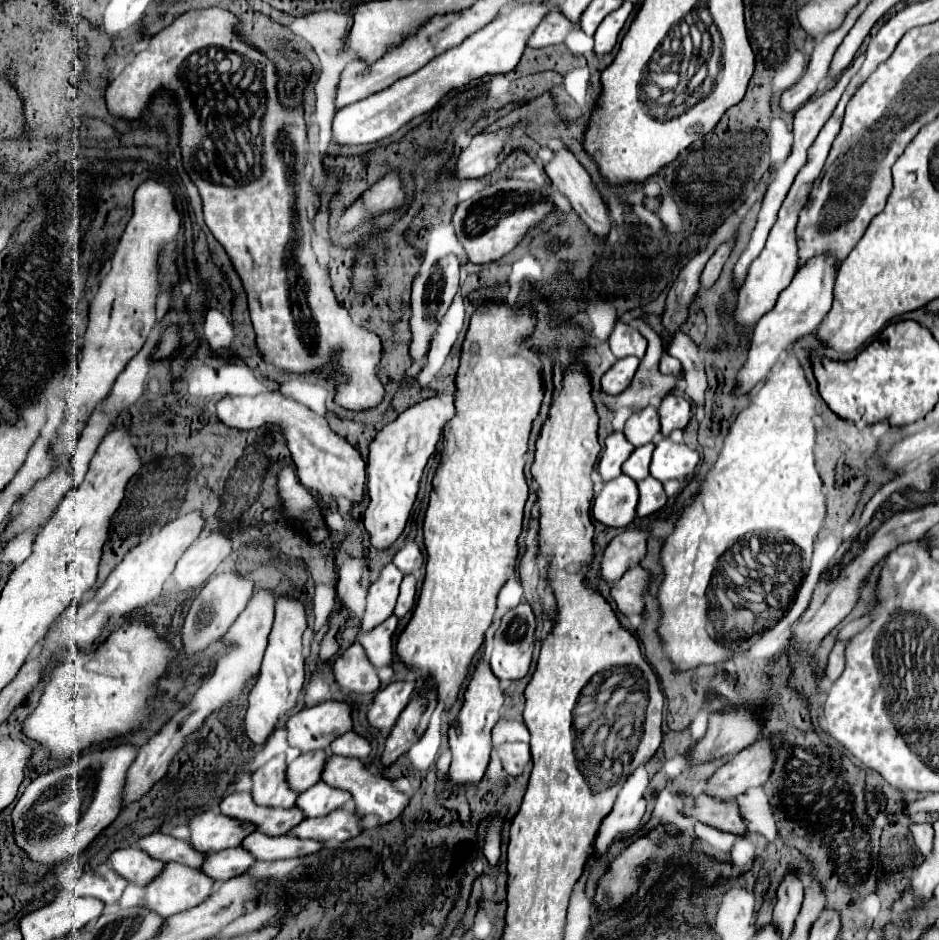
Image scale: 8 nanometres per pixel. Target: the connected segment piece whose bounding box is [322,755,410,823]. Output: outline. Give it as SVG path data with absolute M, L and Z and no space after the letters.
M330 755L326 769L322 773L322 781L326 781L332 787L344 789L352 793L352 799L356 803L356 813L358 815L368 815L374 813L382 819L382 823L390 823L396 817L402 815L402 811L408 807L410 797L402 793L400 789L394 787L394 781L390 777L384 777L380 773L370 773L368 767L356 759L356 757L340 757L340 755Z

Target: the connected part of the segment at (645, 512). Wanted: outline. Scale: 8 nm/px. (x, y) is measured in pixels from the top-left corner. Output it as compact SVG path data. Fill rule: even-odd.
M646 477L638 483L640 489L640 503L638 503L638 517L648 517L652 513L656 513L658 509L662 509L668 501L664 487L658 479L654 477Z

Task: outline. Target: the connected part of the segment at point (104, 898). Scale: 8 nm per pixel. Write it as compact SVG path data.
M100 865L94 871L86 871L82 873L72 887L72 893L76 895L88 895L88 897L96 897L106 905L114 905L120 901L120 895L124 891L124 887L128 885L128 881L124 877L120 877L110 865Z

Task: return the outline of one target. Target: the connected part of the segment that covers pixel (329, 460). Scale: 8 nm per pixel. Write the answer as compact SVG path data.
M282 393L256 395L256 397L224 397L216 403L216 417L236 429L254 429L268 423L276 423L282 427L284 437L288 439L288 449L292 451L292 459L298 469L298 479L306 489L314 489L320 493L326 509L336 509L338 499L344 497L350 503L360 503L364 499L366 485L366 463L362 455L342 437L338 437L328 421L306 405L286 397Z

